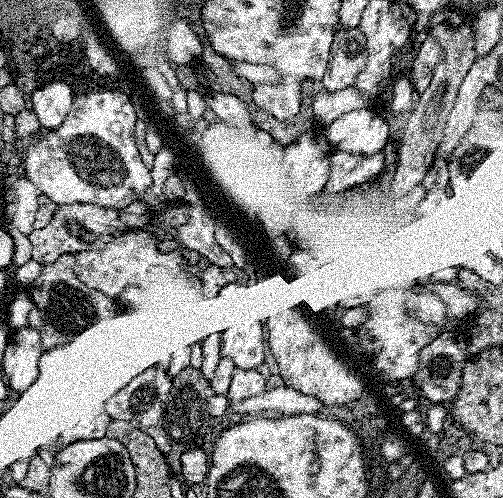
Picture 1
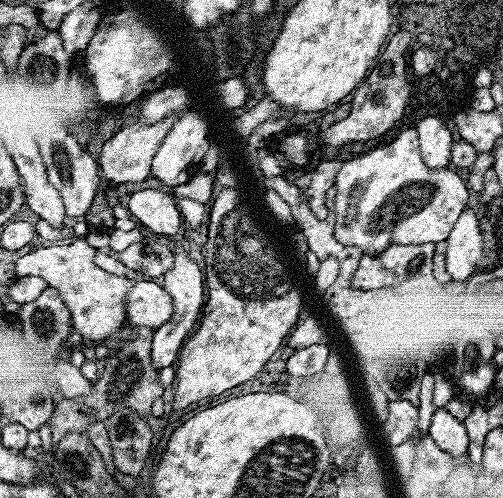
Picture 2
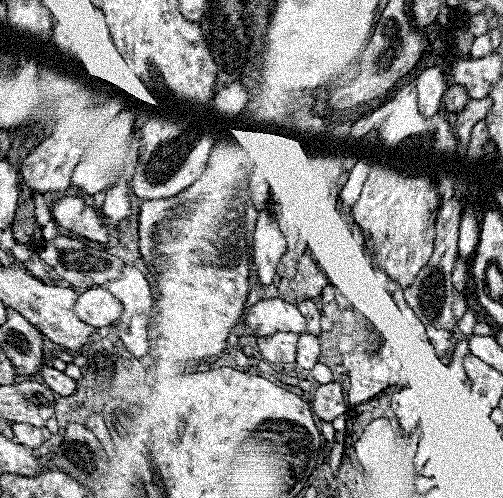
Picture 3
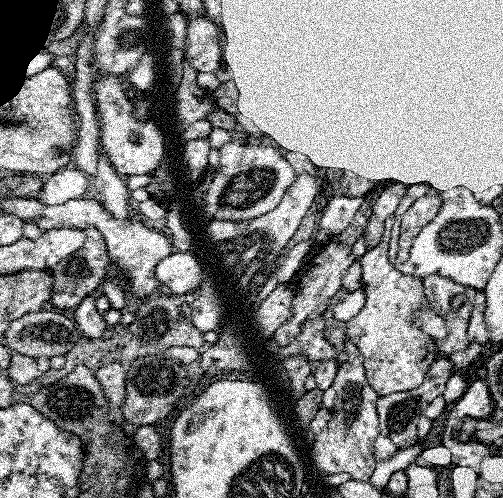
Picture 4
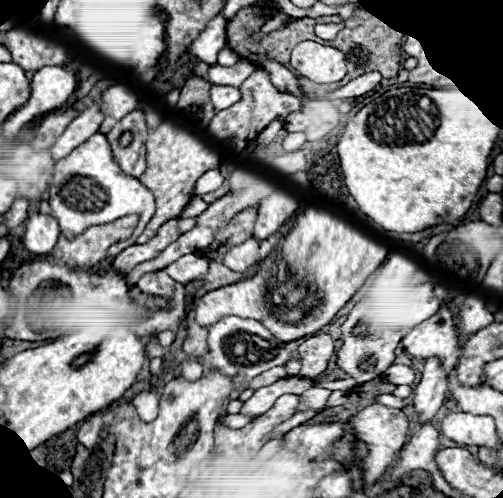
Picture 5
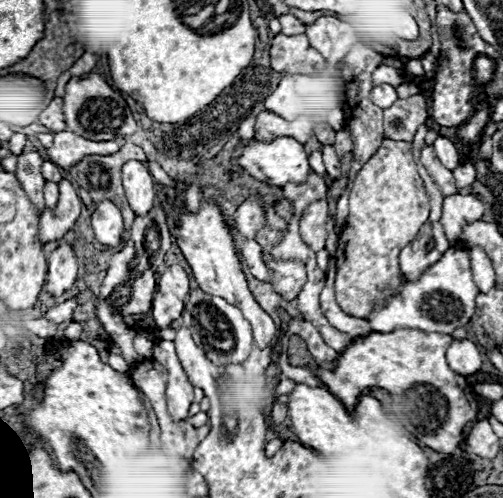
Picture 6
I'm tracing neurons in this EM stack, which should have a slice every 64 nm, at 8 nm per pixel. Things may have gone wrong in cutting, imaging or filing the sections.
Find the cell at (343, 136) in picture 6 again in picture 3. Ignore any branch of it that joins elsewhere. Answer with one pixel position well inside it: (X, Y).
(311, 281)

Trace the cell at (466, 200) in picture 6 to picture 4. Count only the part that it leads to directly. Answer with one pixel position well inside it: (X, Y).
(477, 331)

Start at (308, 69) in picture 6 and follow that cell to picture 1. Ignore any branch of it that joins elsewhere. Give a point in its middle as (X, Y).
(193, 463)

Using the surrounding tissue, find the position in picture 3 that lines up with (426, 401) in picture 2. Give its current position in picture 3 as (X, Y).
(459, 327)

